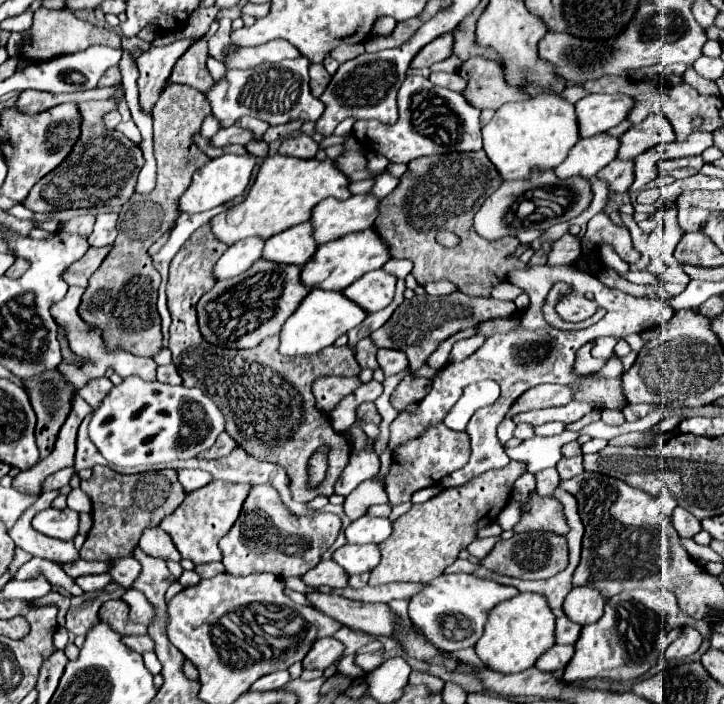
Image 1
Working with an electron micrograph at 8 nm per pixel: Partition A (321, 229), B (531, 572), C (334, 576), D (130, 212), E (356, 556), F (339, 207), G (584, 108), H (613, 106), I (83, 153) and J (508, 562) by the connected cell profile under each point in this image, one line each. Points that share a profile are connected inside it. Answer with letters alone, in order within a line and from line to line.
A F
B J
C
D
E
G H
I

